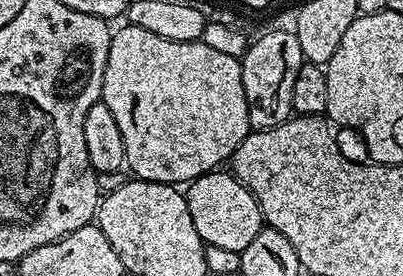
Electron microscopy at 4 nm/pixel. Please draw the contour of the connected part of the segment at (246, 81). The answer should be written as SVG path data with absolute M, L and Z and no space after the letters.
M273 29L262 35L258 41L248 42L248 49L239 58L243 75L243 95L249 112L249 128L256 131L279 127L279 123L289 120L293 113L291 91L299 67L303 63L299 39L296 32Z

